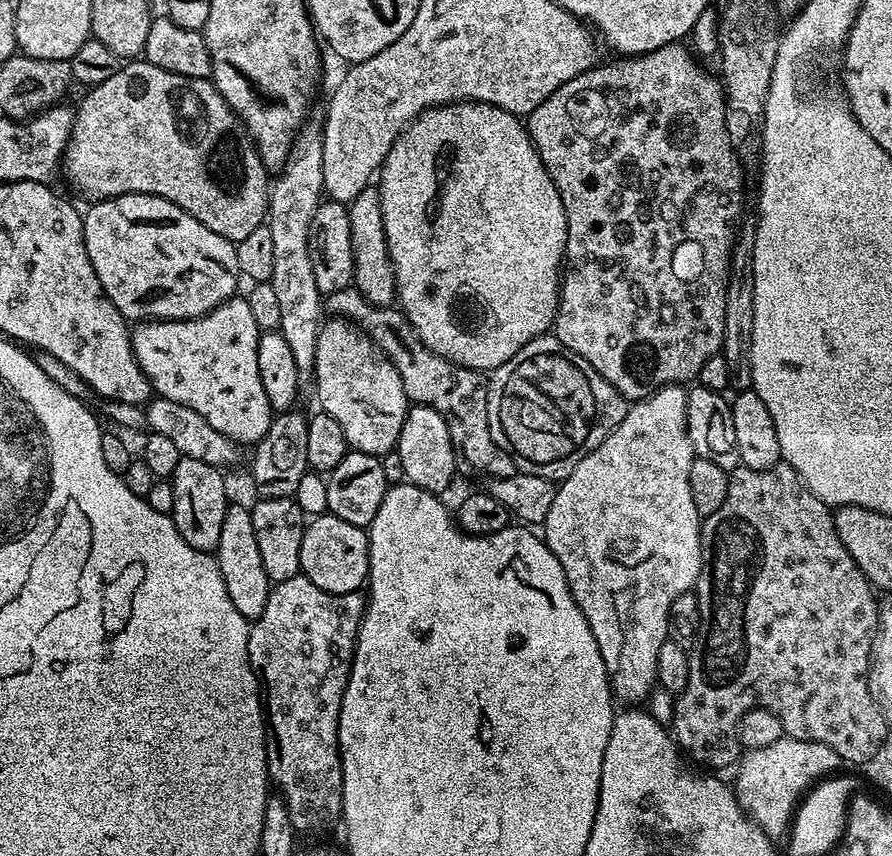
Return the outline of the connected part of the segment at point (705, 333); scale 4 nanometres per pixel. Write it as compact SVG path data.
M677 42L675 44L667 44L658 50L647 52L641 56L616 58L613 64L597 63L595 66L586 69L582 74L578 74L570 82L558 86L558 90L554 90L554 94L550 94L550 98L546 98L546 102L542 102L542 106L538 106L533 112L529 112L526 117L528 134L531 136L532 142L538 150L538 154L546 166L546 170L550 174L550 178L554 182L558 194L562 198L562 206L566 210L568 237L566 238L566 246L564 247L562 279L560 281L560 304L556 308L554 335L557 340L562 342L562 346L566 346L570 350L574 350L574 354L586 358L586 362L590 362L590 366L594 366L594 370L598 370L598 374L602 374L602 378L606 378L606 382L610 382L610 386L614 386L614 390L621 392L624 399L629 402L644 400L650 393L656 391L658 388L665 388L668 384L684 386L689 382L695 381L697 377L699 377L702 366L706 366L708 359L710 359L711 356L717 355L724 346L724 319L726 318L728 267L732 261L732 246L738 231L736 219L739 218L740 211L744 208L744 168L740 165L740 163L742 163L741 157L738 155L737 149L732 147L730 134L726 130L726 105L724 105L723 83L721 83L715 75L712 77L702 65L696 64L695 58L683 48L684 46L683 43Z

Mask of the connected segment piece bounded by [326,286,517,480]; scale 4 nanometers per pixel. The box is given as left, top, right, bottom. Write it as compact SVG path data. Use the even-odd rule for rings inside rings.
M349 286L337 292L327 293L326 308L327 311L328 308L332 311L329 313L333 317L343 318L345 321L359 326L367 333L377 349L383 355L387 356L389 362L398 370L398 374L402 378L402 386L406 390L406 394L412 404L425 404L434 410L438 410L438 414L442 414L442 418L450 430L452 445L456 447L457 457L463 463L465 460L470 467L477 468L480 472L485 472L485 477L488 478L501 480L502 478L510 478L511 476L517 475L514 458L510 458L510 454L506 454L506 450L502 450L502 446L498 446L498 442L494 442L494 437L490 434L488 382L485 373L474 370L473 368L467 368L466 366L458 366L454 362L450 362L446 358L442 358L438 354L431 352L418 338L414 326L410 326L407 316L400 311L399 307L372 304L355 286Z

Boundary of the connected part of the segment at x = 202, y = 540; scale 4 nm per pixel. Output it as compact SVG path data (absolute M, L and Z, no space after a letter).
M189 456L181 458L178 466L174 466L172 489L174 490L174 510L171 517L174 526L178 526L178 534L194 546L194 550L215 553L218 537L222 534L222 518L226 518L226 510L230 497L224 493L225 473L206 462L198 462L198 458Z

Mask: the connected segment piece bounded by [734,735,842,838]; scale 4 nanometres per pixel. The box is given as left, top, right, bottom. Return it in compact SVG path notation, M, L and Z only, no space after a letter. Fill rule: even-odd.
M784 735L781 740L774 742L771 746L764 746L762 750L748 752L739 761L738 767L735 769L735 772L737 771L736 784L734 783L736 798L750 819L769 838L777 838L776 836L780 835L783 837L789 831L797 805L800 804L805 793L817 782L825 779L829 774L835 773L837 771L835 768L841 767L841 764L840 756L830 746L826 746L822 742L799 740L793 736Z

